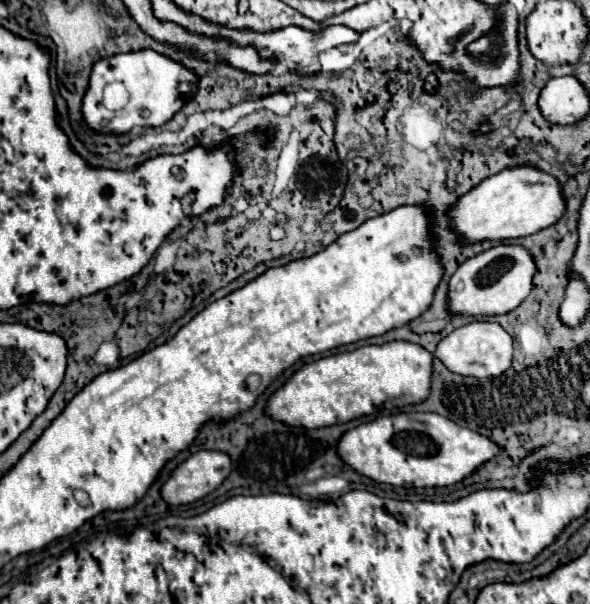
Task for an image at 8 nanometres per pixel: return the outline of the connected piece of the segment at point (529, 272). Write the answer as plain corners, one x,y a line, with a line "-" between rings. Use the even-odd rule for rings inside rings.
500,244
464,264
448,282
448,308
454,316
500,316
520,306
532,290
532,276
536,272
532,256
522,246

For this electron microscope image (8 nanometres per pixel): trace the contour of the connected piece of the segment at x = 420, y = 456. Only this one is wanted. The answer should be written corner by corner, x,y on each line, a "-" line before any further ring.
400,412
380,416
348,430
340,438
340,458
346,466
376,482
402,488
444,488
458,484
500,452
502,446
488,436
462,428
456,422
432,412

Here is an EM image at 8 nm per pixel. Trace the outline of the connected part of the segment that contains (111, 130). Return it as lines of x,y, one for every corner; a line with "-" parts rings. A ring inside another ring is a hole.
126,52
116,54
110,58
102,58
94,64
90,82
82,100
82,118
84,124
100,134
126,134
136,126
142,128
156,128
168,122
182,106
188,102
196,92
196,76
182,68
178,62
154,52
-
110,82
122,82
130,92
130,102
124,106
124,110
110,112
102,106
102,90

